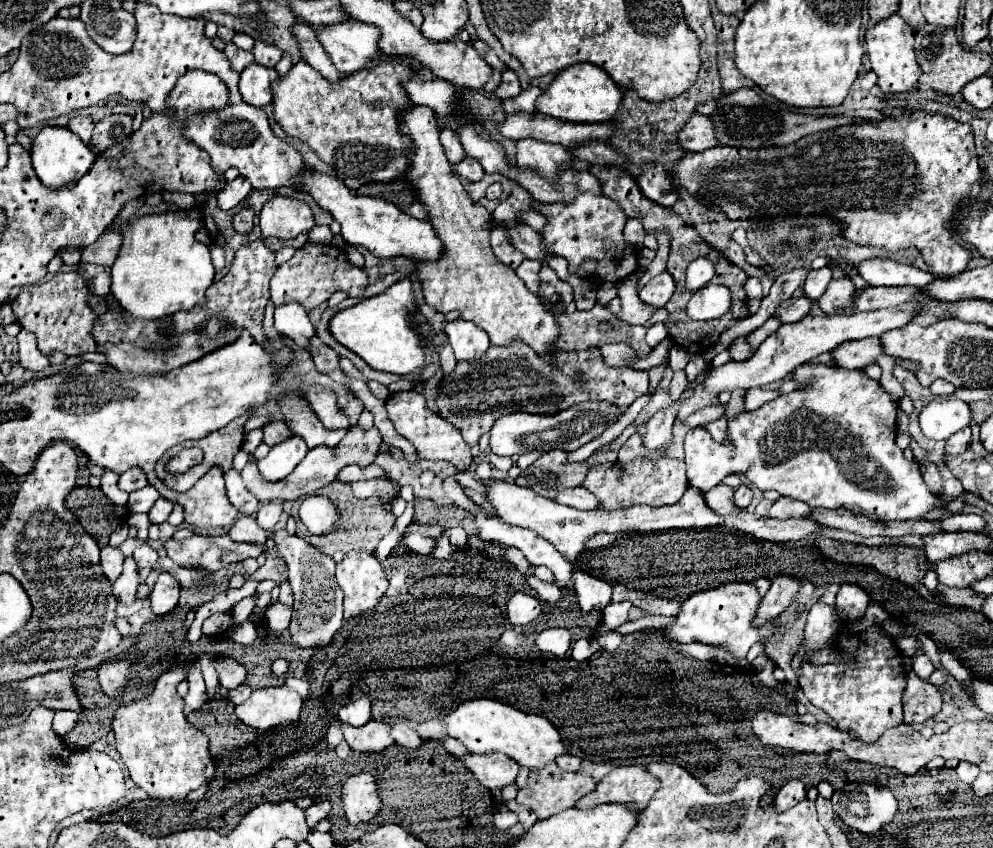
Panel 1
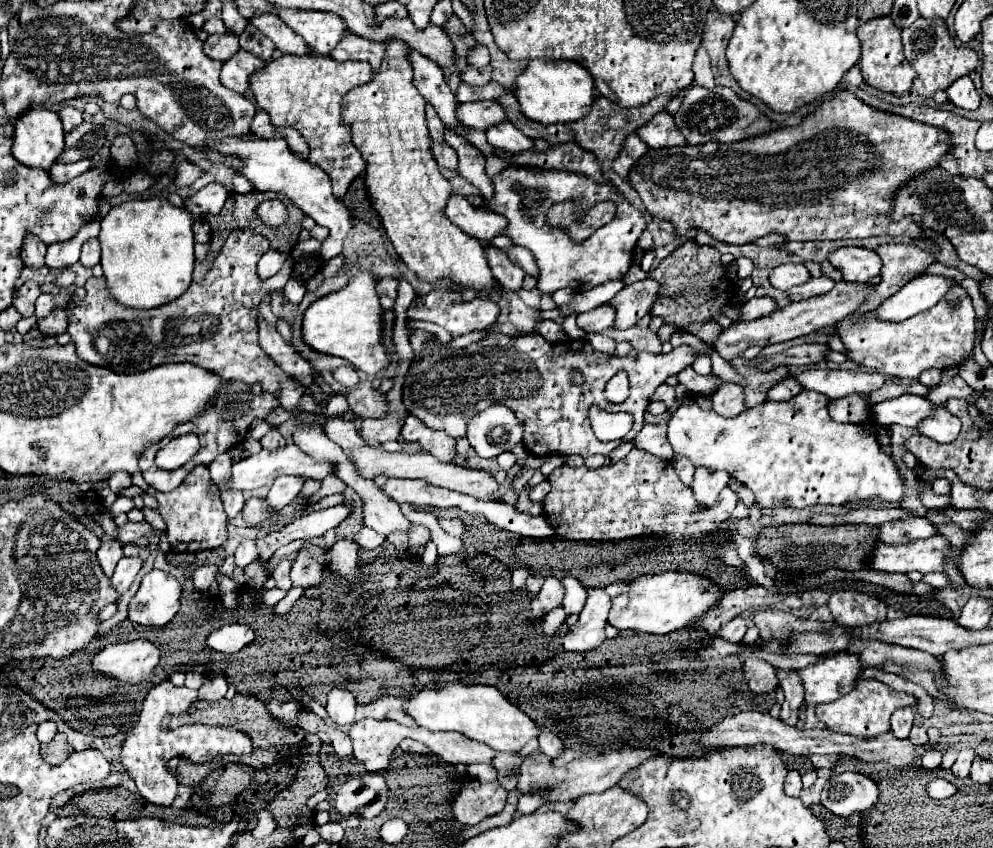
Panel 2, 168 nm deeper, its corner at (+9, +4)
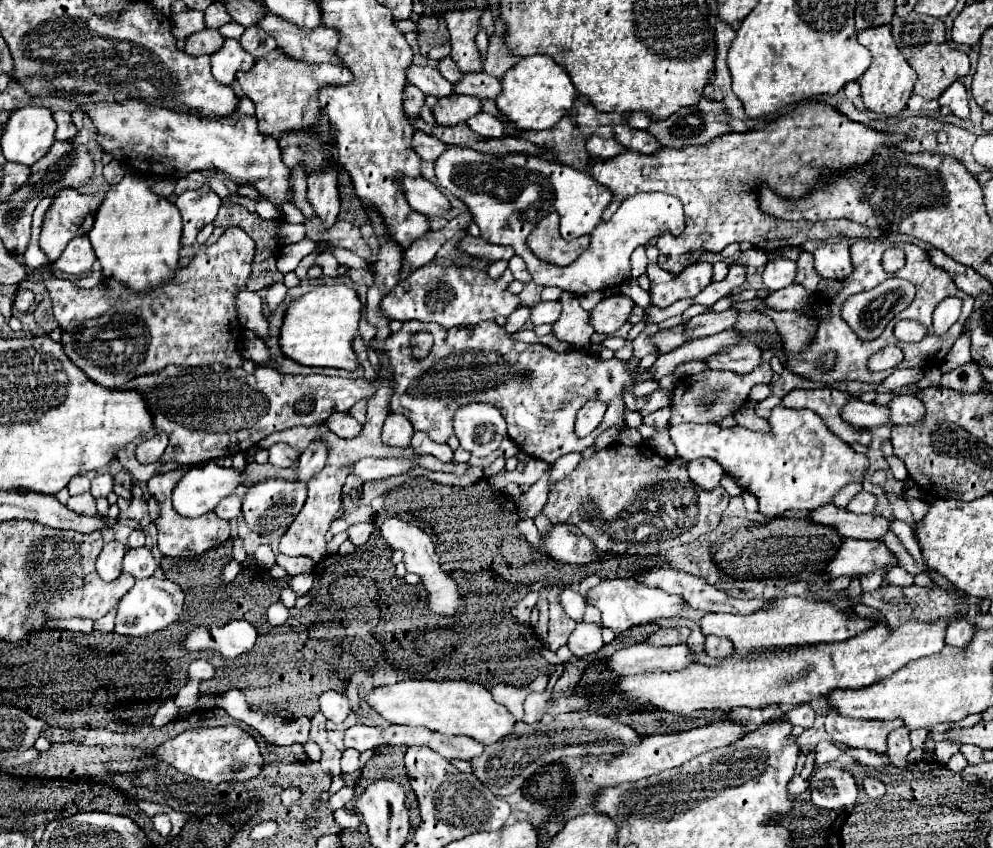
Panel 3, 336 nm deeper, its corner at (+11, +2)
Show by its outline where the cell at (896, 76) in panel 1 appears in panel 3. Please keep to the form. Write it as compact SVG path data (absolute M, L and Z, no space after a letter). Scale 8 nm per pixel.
M875 26L875 28L867 28L861 30L857 34L857 40L869 48L871 52L871 66L865 70L865 74L859 78L861 84L861 96L865 102L867 110L875 110L875 112L883 112L887 116L895 116L899 114L905 106L907 100L913 92L913 84L917 80L917 74L913 74L913 68L905 62L903 54L897 50L891 28L889 26Z

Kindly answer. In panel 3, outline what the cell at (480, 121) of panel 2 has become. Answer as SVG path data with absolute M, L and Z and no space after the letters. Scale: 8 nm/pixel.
M449 96L441 98L437 108L433 110L437 124L455 126L457 122L467 122L471 116L483 112L479 98L469 96Z

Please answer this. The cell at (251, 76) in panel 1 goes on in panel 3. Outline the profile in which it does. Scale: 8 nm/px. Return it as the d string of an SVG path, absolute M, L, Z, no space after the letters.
M225 40L223 48L211 56L211 72L223 86L231 86L237 80L237 72L249 72L255 66L255 58L241 48L237 40Z

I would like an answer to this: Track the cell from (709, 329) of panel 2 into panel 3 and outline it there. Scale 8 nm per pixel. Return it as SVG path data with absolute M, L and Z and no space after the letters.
M679 324L679 326L675 326L675 328L667 328L667 330L659 332L659 334L653 338L655 346L659 348L659 352L667 352L667 350L671 350L673 346L681 346L685 340L687 340L687 336L685 336L685 324Z

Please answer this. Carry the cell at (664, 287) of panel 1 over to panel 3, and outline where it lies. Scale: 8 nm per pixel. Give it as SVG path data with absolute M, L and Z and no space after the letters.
M613 294L609 298L603 298L591 310L591 324L599 334L613 334L629 320L629 314L633 308L635 308L635 302L629 296Z

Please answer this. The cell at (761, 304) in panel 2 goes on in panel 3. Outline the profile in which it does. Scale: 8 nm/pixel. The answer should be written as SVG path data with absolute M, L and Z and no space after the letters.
M729 308L725 312L707 312L707 314L693 316L691 320L685 322L687 336L691 340L691 338L703 338L703 336L711 336L711 334L729 330L729 328L733 328L733 324L737 324L737 318L739 318L737 308Z

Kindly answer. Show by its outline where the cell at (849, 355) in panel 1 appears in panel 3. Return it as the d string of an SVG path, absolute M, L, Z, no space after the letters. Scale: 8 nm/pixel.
M755 342L735 344L729 350L711 356L707 366L713 370L731 370L735 374L751 374L761 366L761 350Z

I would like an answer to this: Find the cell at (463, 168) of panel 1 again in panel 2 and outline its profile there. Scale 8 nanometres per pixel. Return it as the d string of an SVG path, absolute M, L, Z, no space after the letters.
M431 140L431 152L433 152L433 156L435 156L435 162L437 162L441 168L457 170L457 154L455 154L455 150L453 150L449 144Z

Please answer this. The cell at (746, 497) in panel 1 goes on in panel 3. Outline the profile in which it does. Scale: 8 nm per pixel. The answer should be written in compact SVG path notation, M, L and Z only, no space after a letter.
M609 446L595 454L583 456L579 466L559 482L551 484L549 502L543 506L543 514L555 522L569 522L577 526L597 550L613 552L621 556L653 556L665 554L667 550L693 542L699 536L717 528L725 508L729 504L729 494L717 486L711 492L703 492L691 482L687 470L675 460L661 458L655 450L647 446Z

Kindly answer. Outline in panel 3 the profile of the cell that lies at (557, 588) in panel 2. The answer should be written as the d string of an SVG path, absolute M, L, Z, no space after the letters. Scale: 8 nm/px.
M563 588L561 594L557 596L557 600L559 600L563 612L569 614L569 618L581 622L583 608L585 608L585 600L583 600L583 596L579 592L575 592L573 588Z

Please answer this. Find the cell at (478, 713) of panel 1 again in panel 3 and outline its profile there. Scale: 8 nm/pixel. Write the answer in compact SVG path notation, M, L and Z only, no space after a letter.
M407 678L391 686L381 686L369 690L365 700L389 722L389 724L405 724L405 726L425 726L429 730L447 734L447 736L469 736L483 746L491 746L499 742L503 736L513 732L515 718L503 706L497 704L491 692L473 682L465 680L423 680L423 678Z

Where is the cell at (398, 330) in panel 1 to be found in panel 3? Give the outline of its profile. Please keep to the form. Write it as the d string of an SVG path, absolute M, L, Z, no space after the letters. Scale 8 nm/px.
M347 284L317 286L313 292L291 302L281 328L281 350L305 366L329 366L355 372L361 364L353 350L353 338L359 334L361 300Z

